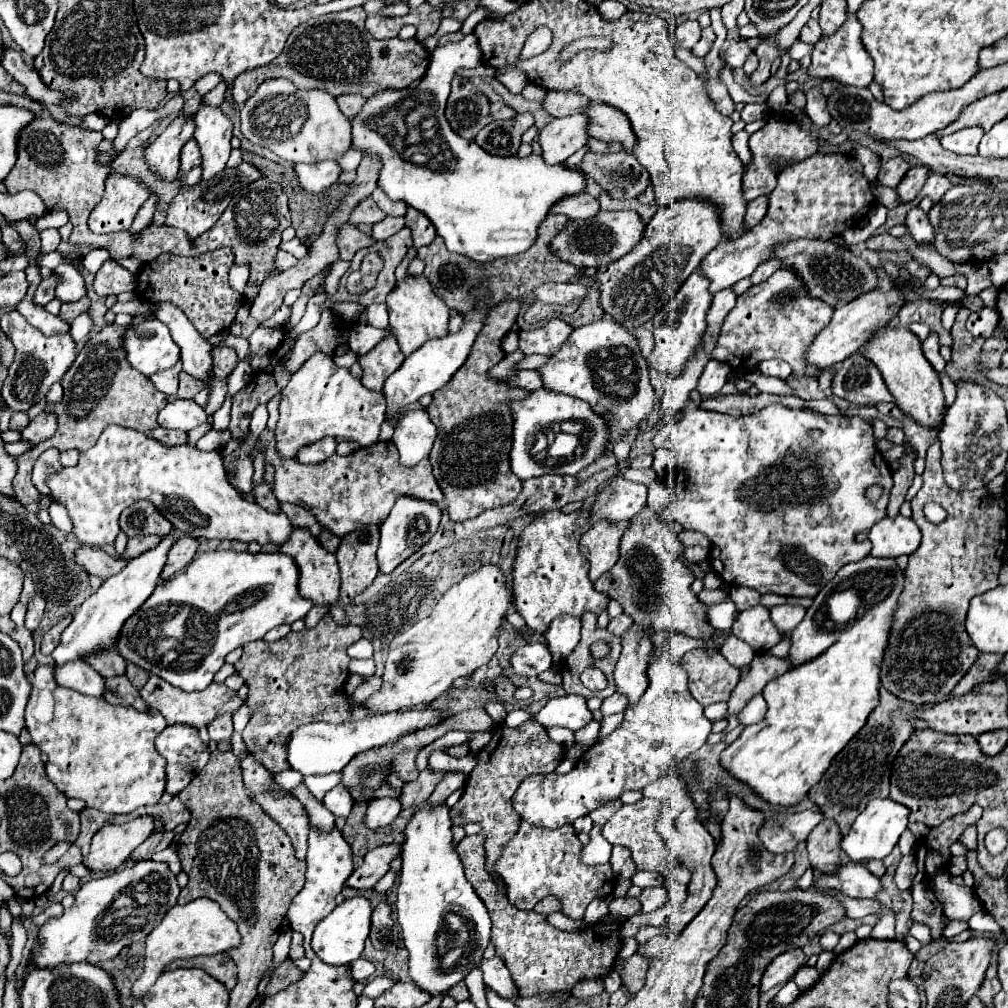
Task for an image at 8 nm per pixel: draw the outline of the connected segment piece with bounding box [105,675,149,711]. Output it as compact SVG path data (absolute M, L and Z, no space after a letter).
M125 675L117 679L107 679L105 701L109 701L111 705L123 705L123 707L131 705L137 711L149 711L149 705L141 699L139 689L133 687Z

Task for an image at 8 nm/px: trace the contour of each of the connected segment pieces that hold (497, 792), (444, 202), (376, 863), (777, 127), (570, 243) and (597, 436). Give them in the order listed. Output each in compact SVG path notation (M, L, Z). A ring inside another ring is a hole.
M535 719L525 721L519 727L507 727L503 723L493 727L493 737L489 745L485 745L477 753L477 765L469 773L465 793L463 797L451 807L451 821L453 825L467 825L467 823L479 823L481 833L485 835L485 851L487 861L485 869L495 877L497 883L501 883L501 877L493 867L497 865L497 855L501 855L501 847L513 839L521 817L513 809L511 797L517 791L519 783L533 773L551 773L565 757L565 747L561 743L555 743L549 739L547 729L539 725Z
M475 35L463 37L459 43L439 45L429 59L425 77L417 87L407 87L401 91L385 89L367 99L361 113L353 123L353 147L365 153L377 153L383 159L383 169L379 173L379 185L389 195L389 199L405 201L417 211L425 213L437 229L437 235L445 239L449 251L467 255L475 261L487 263L507 255L525 253L533 247L541 221L545 221L553 203L569 195L585 193L587 177L579 169L569 169L561 165L547 165L541 153L531 153L527 157L497 157L483 151L475 141L467 141L451 131L445 119L445 101L449 97L449 83L457 69L481 65L481 49Z
M391 843L391 845L381 845L371 849L365 857L363 863L351 873L351 877L347 879L349 887L355 889L369 889L375 887L375 883L389 871L391 861L395 857L401 857L401 845Z
M771 113L765 119L765 125L749 137L751 163L745 167L745 175L743 175L743 199L751 201L761 195L771 195L779 173L775 169L775 161L803 161L813 153L817 153L817 149L819 145L811 139L807 131L799 127L797 121L793 121L791 117L779 117L777 113Z
M601 211L593 219L569 223L555 239L553 251L577 267L603 267L627 255L643 237L645 223L635 211Z
M537 389L533 391L527 399L523 401L513 401L509 405L513 409L513 449L511 449L511 469L519 479L531 479L531 477L539 477L539 475L547 475L547 473L559 473L559 475L577 475L581 469L585 469L587 465L595 463L599 457L603 457L605 451L605 443L609 441L609 423L605 423L605 419L601 419L601 415L597 415L593 409L589 409L589 405L581 399L573 399L569 395L563 393L549 393L545 389ZM561 421L583 421L589 429L591 429L591 439L583 445L581 453L575 457L563 457L563 459L553 459L549 457L547 449L549 449L549 439L547 439L547 431Z

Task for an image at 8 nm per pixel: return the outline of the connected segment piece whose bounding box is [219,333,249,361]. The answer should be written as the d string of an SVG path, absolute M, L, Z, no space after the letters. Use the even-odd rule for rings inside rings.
M227 335L225 337L225 341L221 341L219 345L229 345L229 347L233 347L235 351L237 351L238 359L245 359L247 357L247 353L249 352L249 347L247 347L247 339L245 337L235 337L235 335Z

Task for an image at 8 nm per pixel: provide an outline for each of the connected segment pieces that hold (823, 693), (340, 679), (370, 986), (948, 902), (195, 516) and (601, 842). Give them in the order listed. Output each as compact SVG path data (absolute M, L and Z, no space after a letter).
M867 555L861 561L841 567L819 591L813 605L827 605L825 601L831 593L853 589L861 599L857 615L843 623L845 631L841 631L837 643L833 643L821 659L811 659L767 683L763 689L763 697L769 705L765 719L747 725L737 741L721 753L721 765L731 775L775 805L797 805L807 795L821 779L831 759L865 725L865 719L879 703L881 659L889 643L889 627L893 625L903 583L905 571L899 569L895 557Z
M327 613L311 629L303 629L297 633L293 631L275 643L267 643L259 639L243 647L243 657L235 663L235 669L237 669L237 675L249 685L249 699L245 701L245 705L253 711L251 721L243 731L243 741L249 753L253 753L253 756L272 773L289 769L289 763L286 760L287 743L289 733L295 731L297 727L320 721L339 724L347 722L347 719L363 719L365 715L369 715L369 711L365 711L363 705L351 703L343 689L349 663L351 663L347 649L359 639L361 639L361 629L357 625L351 625L351 623L339 625L335 623L333 615Z
M376 977L365 986L361 995L375 999L379 995L383 994L387 989L391 988L394 983L395 982L388 977Z
M939 871L935 875L935 885L931 879L931 887L949 919L969 921L977 911L983 911L975 891L965 885L957 885L947 871Z
M109 425L95 447L81 453L75 467L63 467L47 479L51 499L63 505L73 521L73 535L81 545L99 547L119 535L119 515L135 501L151 501L157 511L183 535L197 539L239 539L285 543L291 521L283 513L269 513L249 503L225 479L221 451L199 451L193 445L165 447L141 431Z
M594 825L589 833L591 841L587 845L583 845L581 849L581 863L585 865L599 865L599 863L607 863L609 855L611 855L611 845L603 839L601 835L601 827Z

